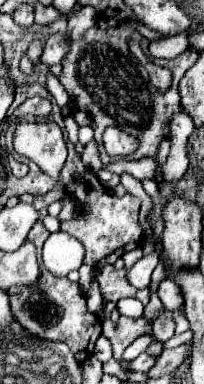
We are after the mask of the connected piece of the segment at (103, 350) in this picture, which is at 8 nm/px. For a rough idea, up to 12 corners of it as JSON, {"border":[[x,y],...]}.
{"border":[[99,337],[93,353],[96,358],[112,358],[110,341]]}

